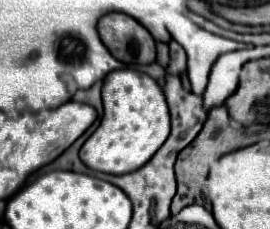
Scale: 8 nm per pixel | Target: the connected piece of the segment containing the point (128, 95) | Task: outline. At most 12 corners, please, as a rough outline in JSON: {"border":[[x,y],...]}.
{"border":[[122,68],[80,148],[96,172],[134,172],[170,134],[162,88]]}

